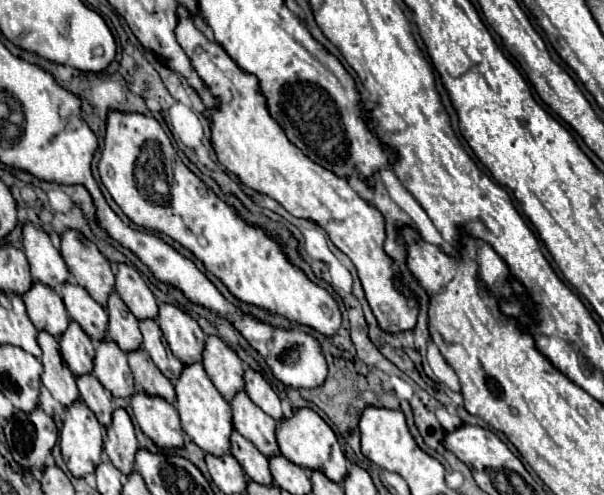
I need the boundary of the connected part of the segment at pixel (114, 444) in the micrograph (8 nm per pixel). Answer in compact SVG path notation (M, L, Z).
M124 409L114 411L112 425L106 429L106 435L108 439L104 441L104 453L108 461L128 477L134 471L138 439L134 433L134 425Z

